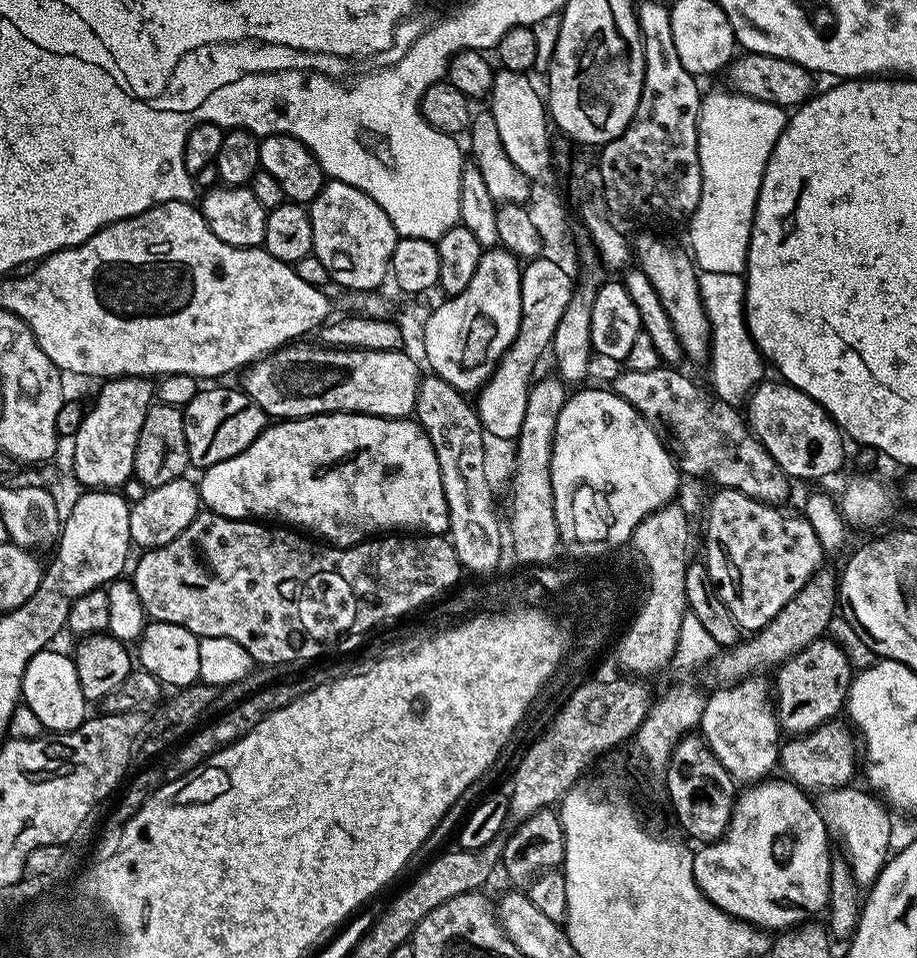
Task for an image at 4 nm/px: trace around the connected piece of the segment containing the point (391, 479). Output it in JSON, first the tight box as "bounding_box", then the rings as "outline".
{"bounding_box":[198,412,448,546],"outline":[[[325,412],[323,416],[303,416],[300,420],[282,420],[279,422],[269,423],[262,434],[258,434],[258,438],[254,438],[254,442],[250,442],[250,446],[246,446],[246,450],[242,450],[238,454],[234,454],[234,458],[218,462],[214,466],[203,469],[199,473],[198,487],[200,494],[201,505],[209,512],[216,512],[218,515],[224,515],[228,519],[238,519],[247,521],[249,518],[264,518],[260,516],[269,516],[269,521],[279,522],[284,526],[291,526],[296,530],[303,530],[305,533],[311,534],[313,537],[319,538],[321,541],[327,542],[332,546],[351,546],[353,544],[361,543],[369,538],[375,537],[377,534],[392,534],[397,530],[407,530],[412,534],[427,534],[430,536],[439,536],[448,531],[448,507],[446,506],[446,498],[442,490],[442,478],[438,470],[438,458],[434,454],[434,446],[430,446],[430,438],[424,433],[424,429],[420,427],[419,423],[412,418],[389,418],[386,416],[366,416],[359,412]]]}

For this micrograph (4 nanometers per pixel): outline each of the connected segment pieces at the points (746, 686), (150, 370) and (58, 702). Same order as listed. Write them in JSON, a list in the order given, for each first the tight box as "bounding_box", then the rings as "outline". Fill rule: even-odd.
[{"bounding_box":[698,675,782,786],"outline":[[[763,675],[749,676],[737,684],[717,687],[716,693],[705,699],[698,732],[713,752],[718,762],[725,767],[733,780],[751,786],[773,775],[780,762],[782,729],[776,719],[770,684]]]},{"bounding_box":[22,200,330,378],"outline":[[[171,200],[165,204],[156,204],[142,214],[107,224],[86,242],[82,242],[76,248],[63,248],[61,252],[54,253],[47,263],[37,263],[32,270],[32,284],[36,288],[29,290],[28,301],[22,309],[26,326],[42,341],[40,345],[42,354],[50,358],[52,365],[60,369],[61,373],[73,372],[76,376],[102,376],[101,378],[121,376],[163,378],[170,374],[190,374],[197,378],[224,376],[235,368],[243,369],[252,361],[259,360],[269,352],[275,352],[277,348],[282,348],[289,342],[307,337],[304,335],[311,328],[319,329],[330,316],[327,296],[329,293],[325,289],[310,286],[310,282],[302,282],[293,265],[274,258],[262,246],[235,248],[222,242],[207,225],[201,209],[195,203],[186,200]],[[148,276],[181,276],[184,284],[148,284]]]},{"bounding_box":[21,648,88,733],"outline":[[[47,648],[32,655],[23,674],[23,690],[21,697],[36,722],[40,722],[49,733],[69,732],[77,729],[88,718],[86,707],[88,701],[82,694],[81,683],[78,682],[75,659],[56,650]]]}]

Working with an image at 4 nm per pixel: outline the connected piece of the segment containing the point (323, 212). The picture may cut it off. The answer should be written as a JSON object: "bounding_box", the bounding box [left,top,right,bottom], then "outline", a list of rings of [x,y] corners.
{"bounding_box":[307,179,398,294],"outline":[[[329,179],[307,210],[312,223],[312,255],[326,266],[333,285],[341,284],[353,288],[356,294],[367,294],[389,279],[398,237],[394,222],[386,218],[386,210],[374,198],[346,182]]]}

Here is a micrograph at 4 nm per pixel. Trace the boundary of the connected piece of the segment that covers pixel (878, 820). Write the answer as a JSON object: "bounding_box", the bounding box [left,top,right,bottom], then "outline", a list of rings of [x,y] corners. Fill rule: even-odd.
{"bounding_box":[818,787,892,886],"outline":[[[856,787],[832,788],[819,797],[818,807],[829,837],[844,847],[842,856],[856,883],[871,886],[890,856],[887,848],[892,844],[892,820],[888,817],[889,809],[871,791]]]}

